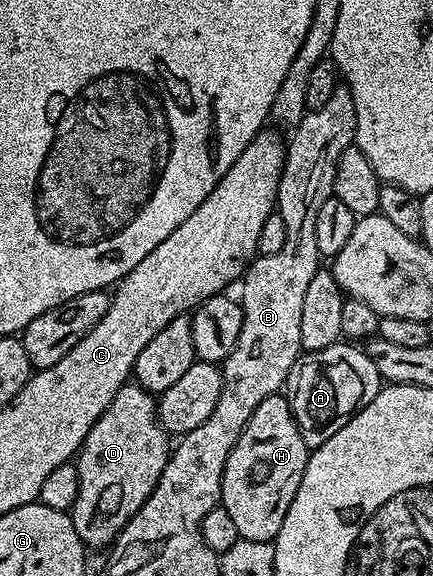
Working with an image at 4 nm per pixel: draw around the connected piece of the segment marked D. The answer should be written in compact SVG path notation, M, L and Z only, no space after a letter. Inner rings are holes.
M128 382L117 390L117 398L109 402L105 414L97 418L97 422L89 430L83 447L77 453L79 485L77 498L69 509L69 515L77 534L83 539L88 549L103 548L115 543L115 537L124 526L131 521L131 516L141 510L143 503L153 494L157 482L167 465L169 455L169 434L159 423L157 400L150 392L146 392L140 384Z

